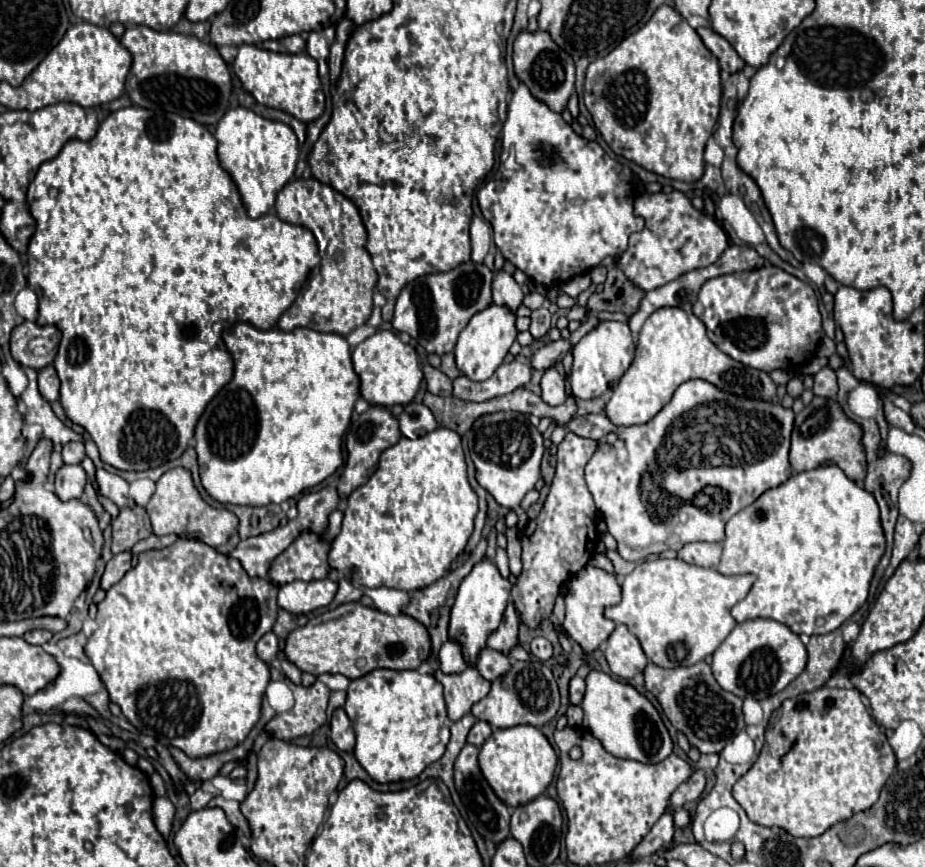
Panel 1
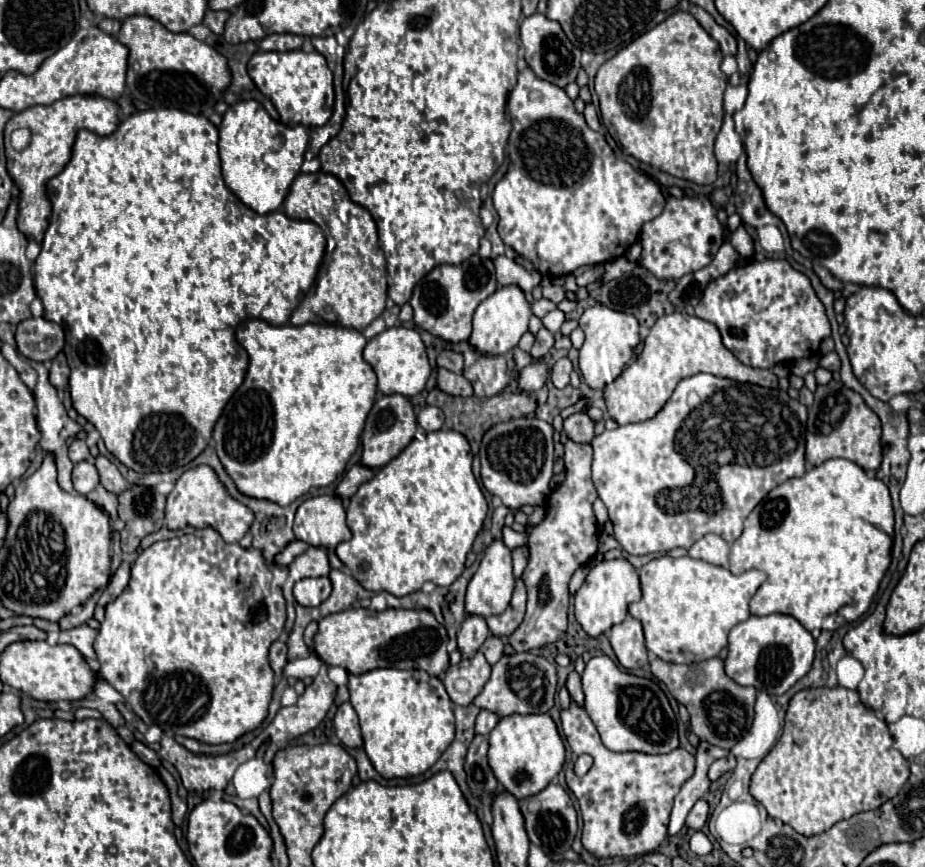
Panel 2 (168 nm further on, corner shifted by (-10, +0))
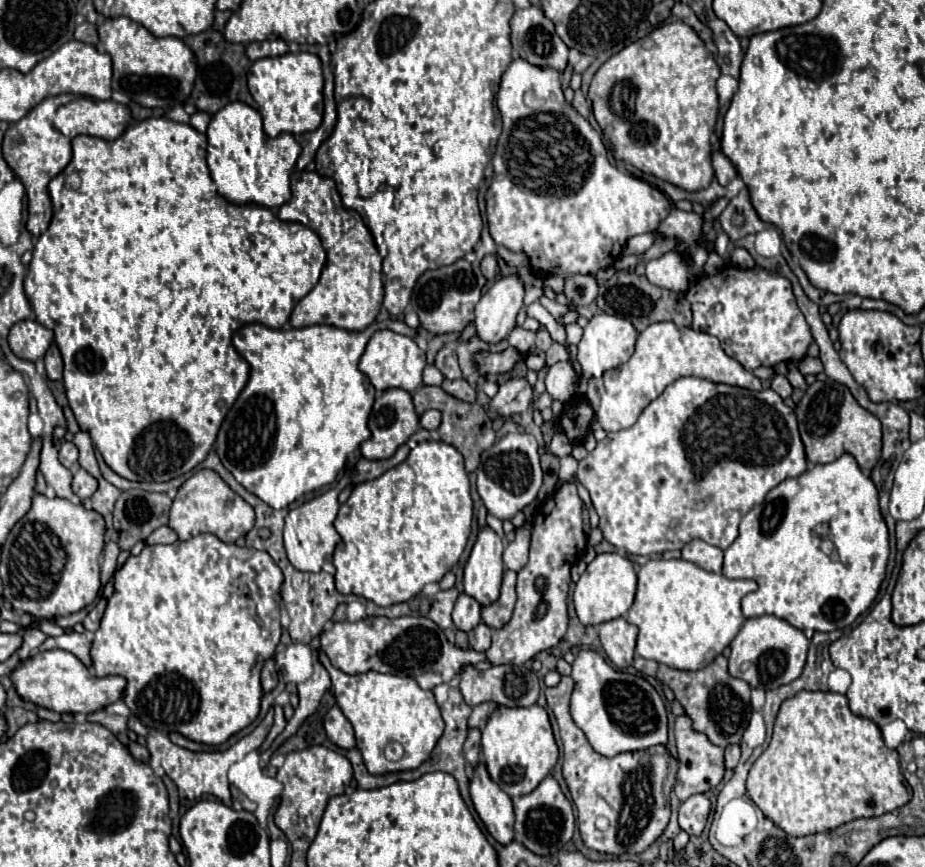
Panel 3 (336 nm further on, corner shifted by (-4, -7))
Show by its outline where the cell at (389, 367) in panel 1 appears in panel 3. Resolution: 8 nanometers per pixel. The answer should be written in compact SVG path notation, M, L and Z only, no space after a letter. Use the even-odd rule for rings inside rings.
M379 329L373 333L373 337L367 343L367 349L361 357L359 369L361 373L365 373L369 377L369 381L373 383L373 387L377 391L385 391L391 387L401 387L409 393L413 393L423 381L423 369L425 369L425 351L417 347L417 343L411 337L399 335L391 329Z

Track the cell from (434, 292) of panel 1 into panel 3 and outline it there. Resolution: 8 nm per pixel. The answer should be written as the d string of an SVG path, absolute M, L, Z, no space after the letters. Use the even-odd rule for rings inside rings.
M459 259L451 265L425 271L413 289L411 305L415 307L421 327L427 331L441 335L441 333L451 333L451 331L463 331L473 319L475 319L475 305L481 297L481 291L485 287L485 277L473 271L473 265L467 259Z

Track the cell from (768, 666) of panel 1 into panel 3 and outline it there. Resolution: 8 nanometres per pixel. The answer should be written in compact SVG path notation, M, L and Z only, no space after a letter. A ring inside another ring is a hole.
M761 615L747 619L731 641L731 657L729 657L729 673L747 681L755 689L777 689L789 681L795 681L805 665L809 649L809 639L805 633L787 621L775 615Z

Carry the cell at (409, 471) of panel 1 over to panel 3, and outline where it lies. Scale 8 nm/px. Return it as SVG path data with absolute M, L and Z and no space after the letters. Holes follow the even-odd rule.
M423 441L397 467L389 469L373 481L359 483L351 497L339 507L335 529L341 541L333 553L335 589L365 597L379 607L409 601L429 583L439 583L443 575L459 561L473 523L473 501L469 493L469 477L465 473L461 453L443 441Z

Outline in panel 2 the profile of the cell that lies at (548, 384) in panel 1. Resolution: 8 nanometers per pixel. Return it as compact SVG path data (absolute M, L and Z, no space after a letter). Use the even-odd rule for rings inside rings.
M561 358L553 368L551 368L551 382L555 388L563 390L565 386L569 386L569 374L573 370L573 364L569 358Z

